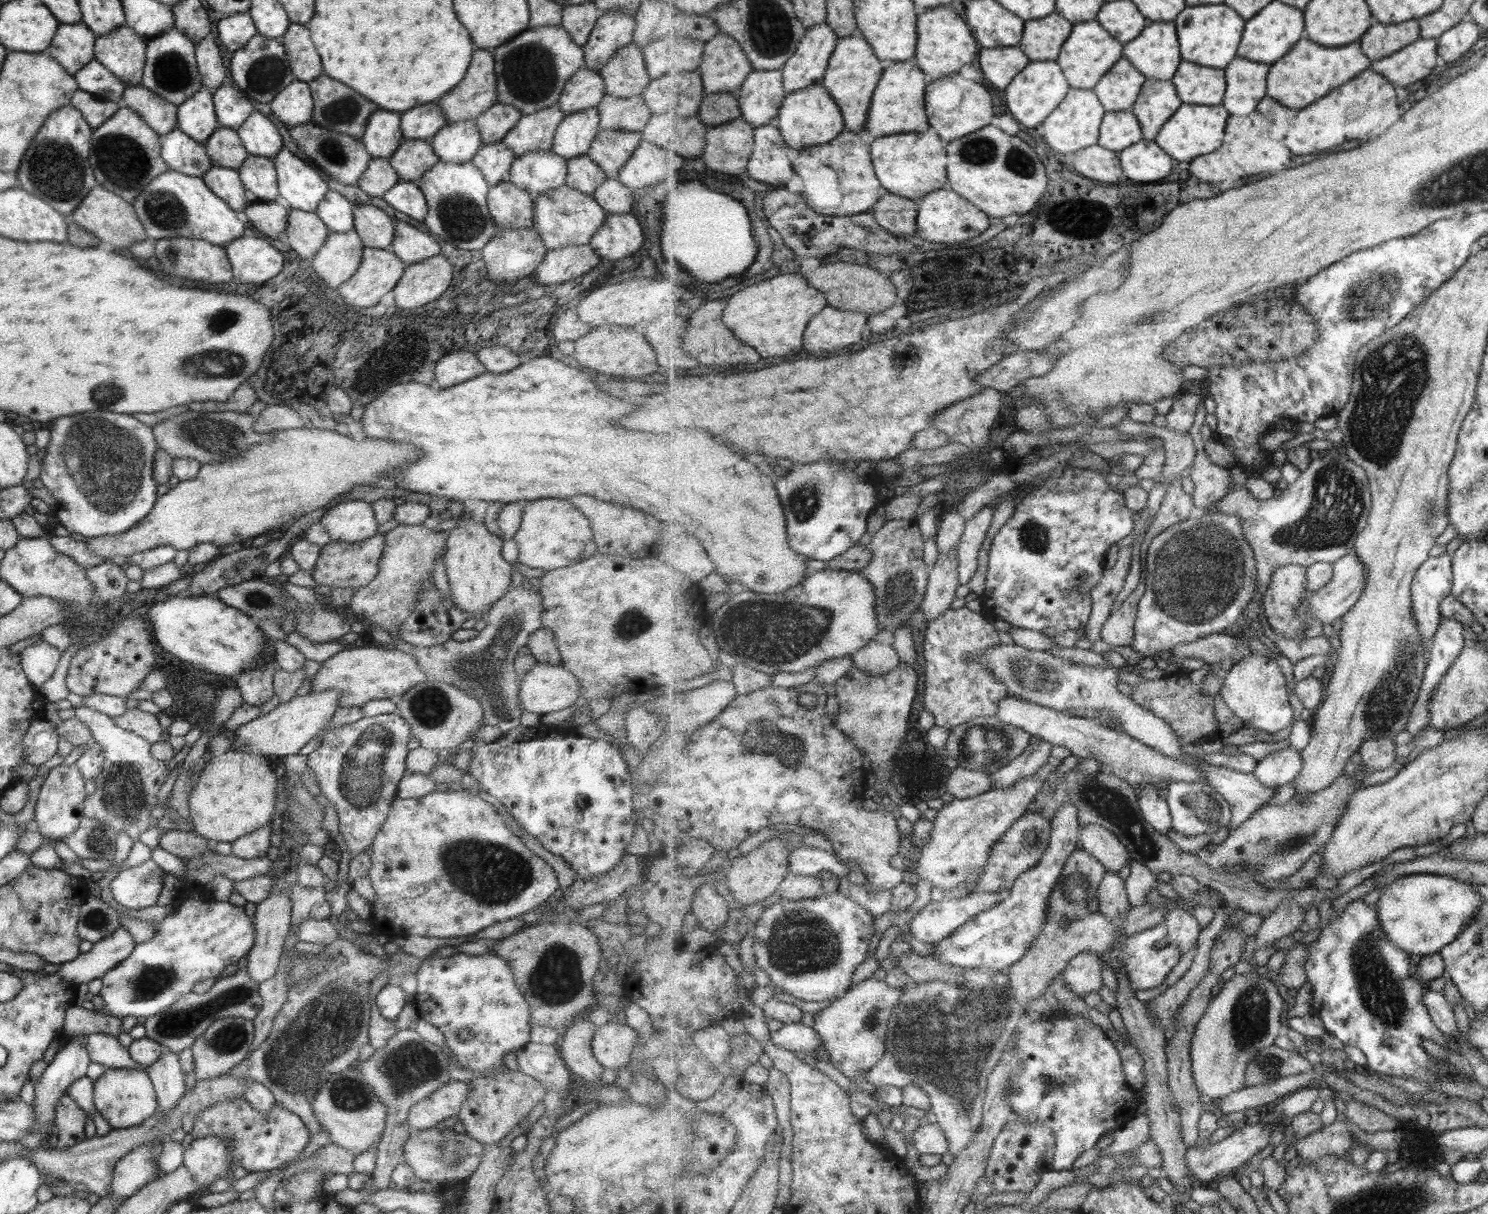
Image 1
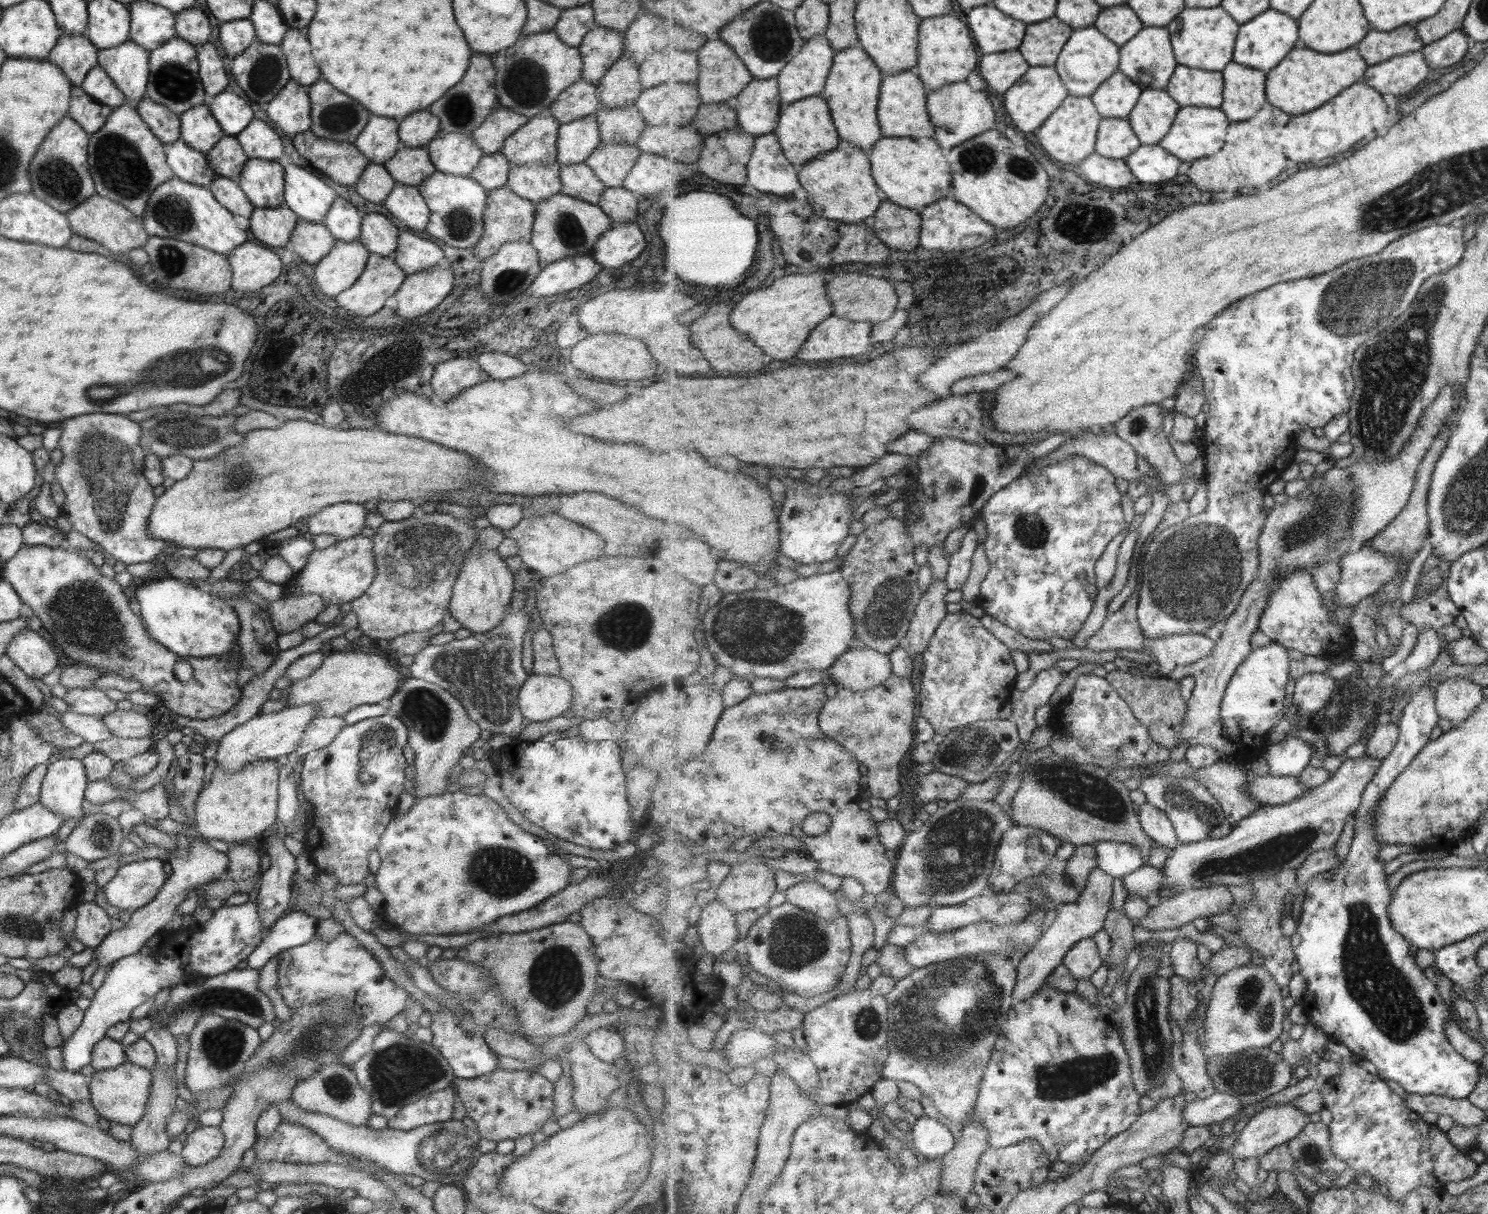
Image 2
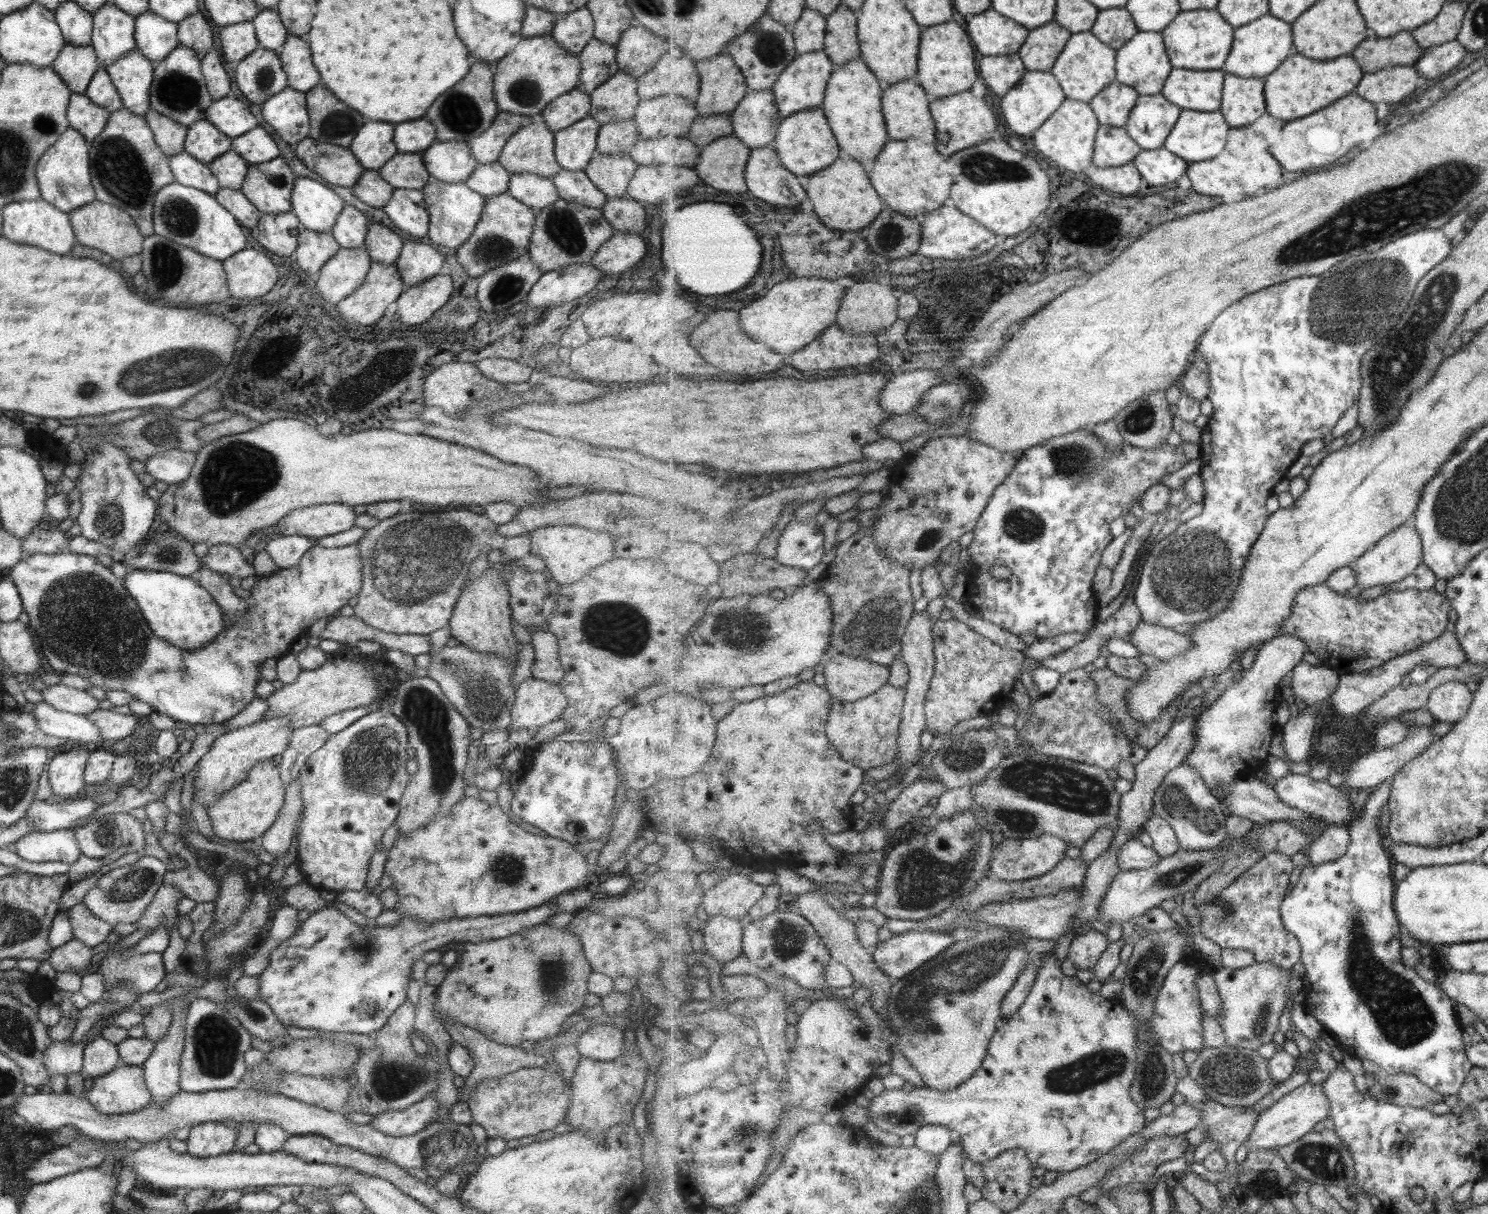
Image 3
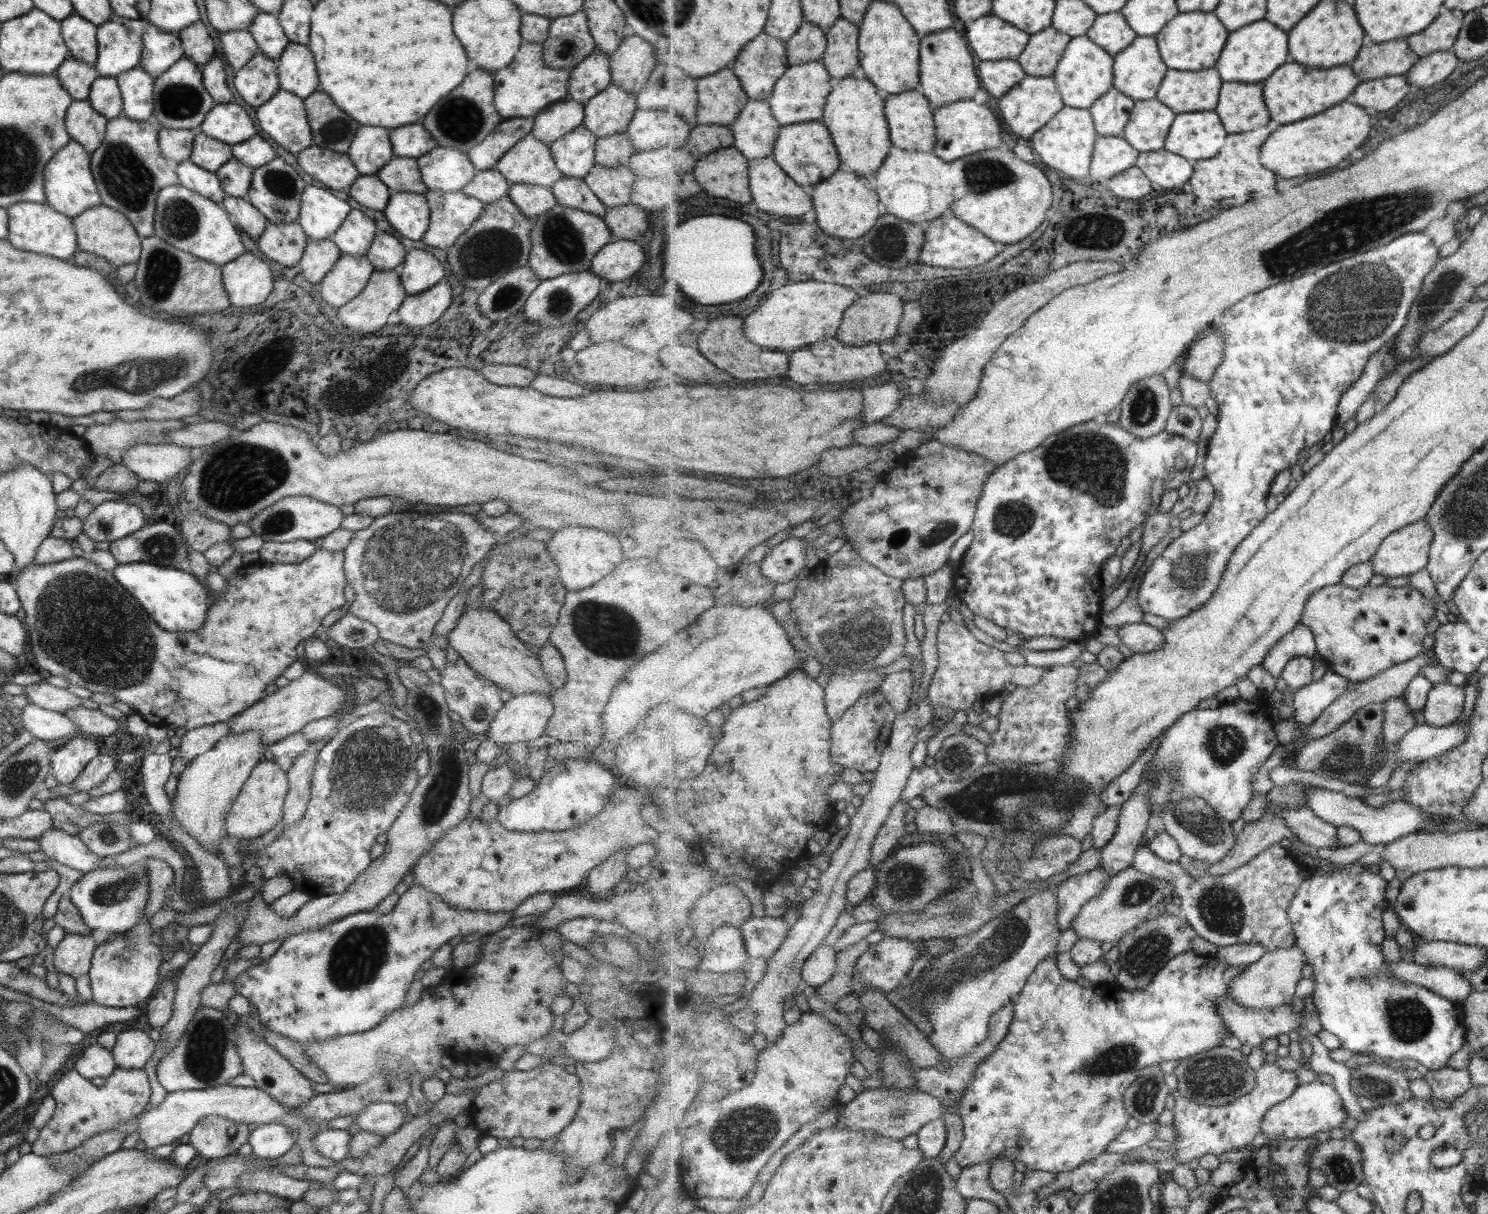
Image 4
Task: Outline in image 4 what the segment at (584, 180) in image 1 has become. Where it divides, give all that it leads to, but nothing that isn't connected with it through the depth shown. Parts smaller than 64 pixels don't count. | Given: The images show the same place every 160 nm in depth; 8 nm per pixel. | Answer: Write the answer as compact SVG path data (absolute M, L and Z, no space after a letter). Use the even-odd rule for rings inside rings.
M562 176L549 187L549 192L559 206L581 210L599 217L603 217L606 213L606 206L597 200L583 179Z

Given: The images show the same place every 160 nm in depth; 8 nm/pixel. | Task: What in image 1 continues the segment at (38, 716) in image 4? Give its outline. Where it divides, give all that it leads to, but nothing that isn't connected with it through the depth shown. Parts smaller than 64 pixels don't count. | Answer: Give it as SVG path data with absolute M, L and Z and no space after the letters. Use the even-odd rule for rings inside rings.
M81 705L74 708L74 717L89 729L93 742L101 747L104 756L101 772L93 778L95 792L83 801L82 816L101 821L115 832L126 832L135 842L139 833L153 825L150 812L157 805L155 793L167 778L164 761L153 760L149 754L150 744L113 725L110 716Z

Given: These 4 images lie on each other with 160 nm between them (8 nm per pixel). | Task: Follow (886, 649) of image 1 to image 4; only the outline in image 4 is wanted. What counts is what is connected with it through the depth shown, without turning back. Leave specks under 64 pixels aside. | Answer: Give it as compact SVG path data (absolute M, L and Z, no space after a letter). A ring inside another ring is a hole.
M908 656L891 662L889 666L881 666L873 670L851 670L846 666L837 665L835 673L829 674L825 697L832 725L844 716L847 709L863 697L865 690L879 690L880 684L887 675L908 671L910 667L911 660Z

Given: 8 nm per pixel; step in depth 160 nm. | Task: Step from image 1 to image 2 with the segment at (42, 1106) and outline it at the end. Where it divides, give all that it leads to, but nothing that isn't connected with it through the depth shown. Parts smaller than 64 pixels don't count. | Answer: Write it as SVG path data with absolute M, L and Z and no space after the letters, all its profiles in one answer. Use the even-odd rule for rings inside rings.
M246 901L239 905L222 906L212 910L211 918L204 925L194 922L187 928L169 936L158 944L150 955L128 955L115 960L105 974L103 985L94 990L90 1005L84 1010L80 1025L62 1045L63 1069L71 1072L90 1065L93 1046L106 1036L106 1030L114 1024L129 1020L131 1010L144 1004L164 988L188 983L195 977L215 977L231 970L247 959L260 944L261 920L257 916L255 902Z

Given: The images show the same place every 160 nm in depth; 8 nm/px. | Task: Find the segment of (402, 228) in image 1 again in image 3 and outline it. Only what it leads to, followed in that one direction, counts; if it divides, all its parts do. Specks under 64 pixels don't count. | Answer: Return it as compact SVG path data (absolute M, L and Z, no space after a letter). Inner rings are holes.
M403 240L402 249L393 265L404 288L409 288L439 274L443 259L444 256L429 245Z

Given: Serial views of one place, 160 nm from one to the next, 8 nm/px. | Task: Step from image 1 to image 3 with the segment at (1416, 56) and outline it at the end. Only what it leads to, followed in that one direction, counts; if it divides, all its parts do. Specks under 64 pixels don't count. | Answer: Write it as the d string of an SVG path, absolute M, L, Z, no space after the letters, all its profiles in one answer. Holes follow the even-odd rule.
M1415 64L1385 68L1379 72L1364 73L1356 93L1365 100L1385 102L1392 108L1398 106L1403 98L1415 92L1420 73Z

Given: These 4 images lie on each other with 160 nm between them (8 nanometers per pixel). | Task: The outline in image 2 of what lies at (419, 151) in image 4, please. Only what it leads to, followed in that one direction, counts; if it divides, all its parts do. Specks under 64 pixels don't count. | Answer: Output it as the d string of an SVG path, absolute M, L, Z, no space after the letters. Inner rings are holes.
M415 112L399 122L397 134L402 146L425 147L440 130L438 120L429 112Z

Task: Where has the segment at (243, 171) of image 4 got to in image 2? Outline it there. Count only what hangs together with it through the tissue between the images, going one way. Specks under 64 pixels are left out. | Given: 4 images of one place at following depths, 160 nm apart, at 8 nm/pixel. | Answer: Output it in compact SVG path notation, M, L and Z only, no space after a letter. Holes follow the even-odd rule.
M223 135L205 154L209 168L216 174L237 181L248 159L234 136Z

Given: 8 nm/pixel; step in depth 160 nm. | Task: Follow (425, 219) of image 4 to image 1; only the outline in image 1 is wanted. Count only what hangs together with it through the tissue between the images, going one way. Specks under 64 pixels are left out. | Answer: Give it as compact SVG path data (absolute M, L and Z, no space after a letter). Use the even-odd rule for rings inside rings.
M399 180L382 196L391 208L421 222L427 214L426 200L415 182Z

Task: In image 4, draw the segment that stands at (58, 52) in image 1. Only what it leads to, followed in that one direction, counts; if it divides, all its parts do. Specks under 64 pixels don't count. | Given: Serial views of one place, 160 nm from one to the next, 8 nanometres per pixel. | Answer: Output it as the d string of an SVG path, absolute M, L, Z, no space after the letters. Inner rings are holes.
M68 56L57 67L55 77L72 100L87 100L89 88L98 77L98 72L91 64Z

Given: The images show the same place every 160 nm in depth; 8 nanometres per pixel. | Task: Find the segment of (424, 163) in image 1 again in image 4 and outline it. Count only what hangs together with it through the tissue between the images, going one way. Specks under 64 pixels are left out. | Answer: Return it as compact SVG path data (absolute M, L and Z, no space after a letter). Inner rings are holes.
M393 156L377 172L376 177L393 192L424 193L426 186L420 177L416 159Z

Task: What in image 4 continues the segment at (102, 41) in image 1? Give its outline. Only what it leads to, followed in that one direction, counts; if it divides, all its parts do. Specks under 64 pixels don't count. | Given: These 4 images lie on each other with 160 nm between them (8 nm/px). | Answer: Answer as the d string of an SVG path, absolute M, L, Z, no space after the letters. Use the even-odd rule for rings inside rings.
M136 66L116 76L115 82L122 102L121 115L129 120L147 120L153 110L154 78Z

